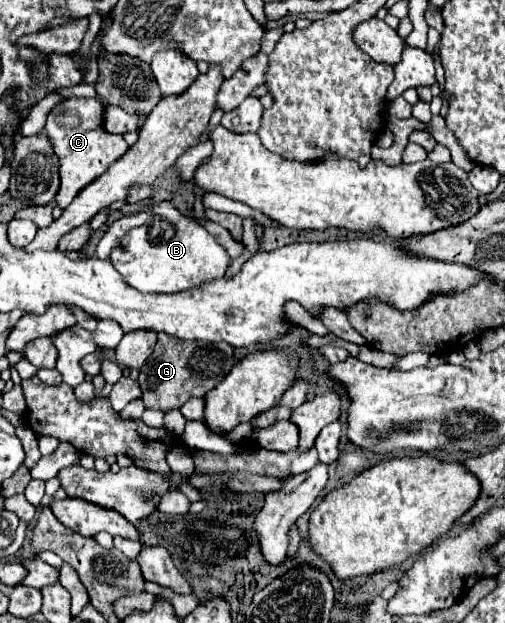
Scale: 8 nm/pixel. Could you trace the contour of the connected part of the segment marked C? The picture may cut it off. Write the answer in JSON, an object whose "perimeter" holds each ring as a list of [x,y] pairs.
{"perimeter":[[[71,97],[65,99],[63,103],[55,105],[51,113],[47,115],[47,135],[53,145],[55,155],[59,157],[61,163],[61,187],[57,193],[57,205],[63,209],[73,201],[73,197],[87,185],[91,183],[97,175],[105,173],[107,167],[119,159],[129,145],[121,135],[113,135],[105,131],[103,127],[103,117],[105,117],[105,105],[99,99],[79,99]]]}

